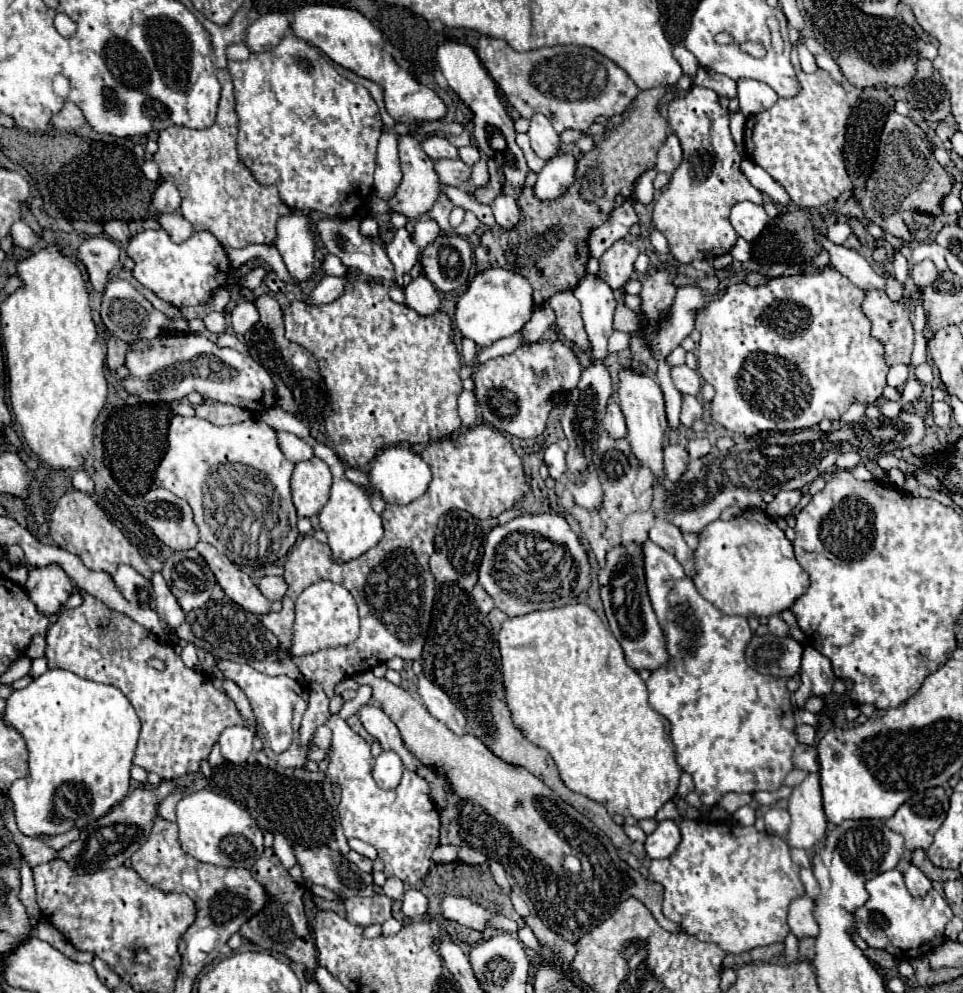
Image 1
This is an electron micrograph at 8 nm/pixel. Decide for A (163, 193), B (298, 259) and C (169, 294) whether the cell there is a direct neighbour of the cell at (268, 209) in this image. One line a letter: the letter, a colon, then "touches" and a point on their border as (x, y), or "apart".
A: touches (176, 188)
B: touches (276, 223)
C: touches (214, 236)

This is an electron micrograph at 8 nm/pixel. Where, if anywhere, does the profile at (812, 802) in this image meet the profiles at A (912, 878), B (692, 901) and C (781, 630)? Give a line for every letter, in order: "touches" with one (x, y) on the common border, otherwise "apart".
A: apart
B: touches (786, 842)
C: apart

